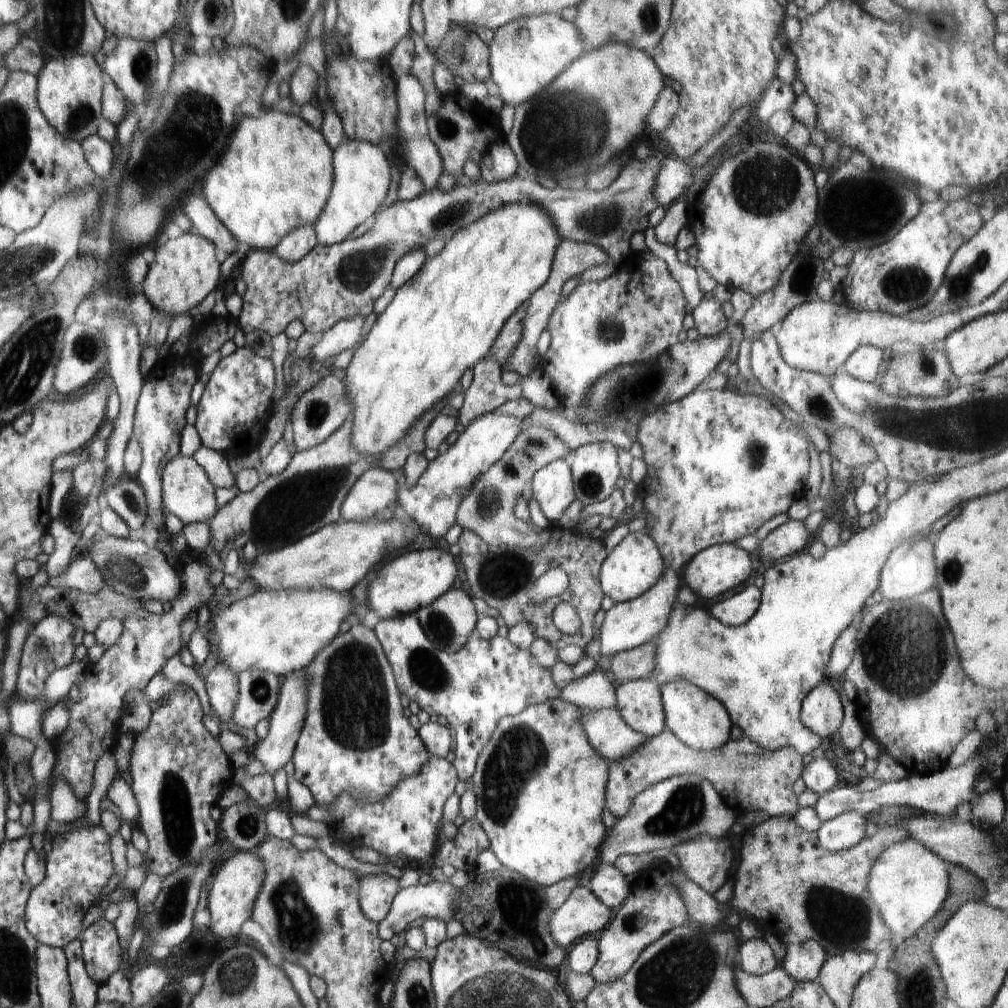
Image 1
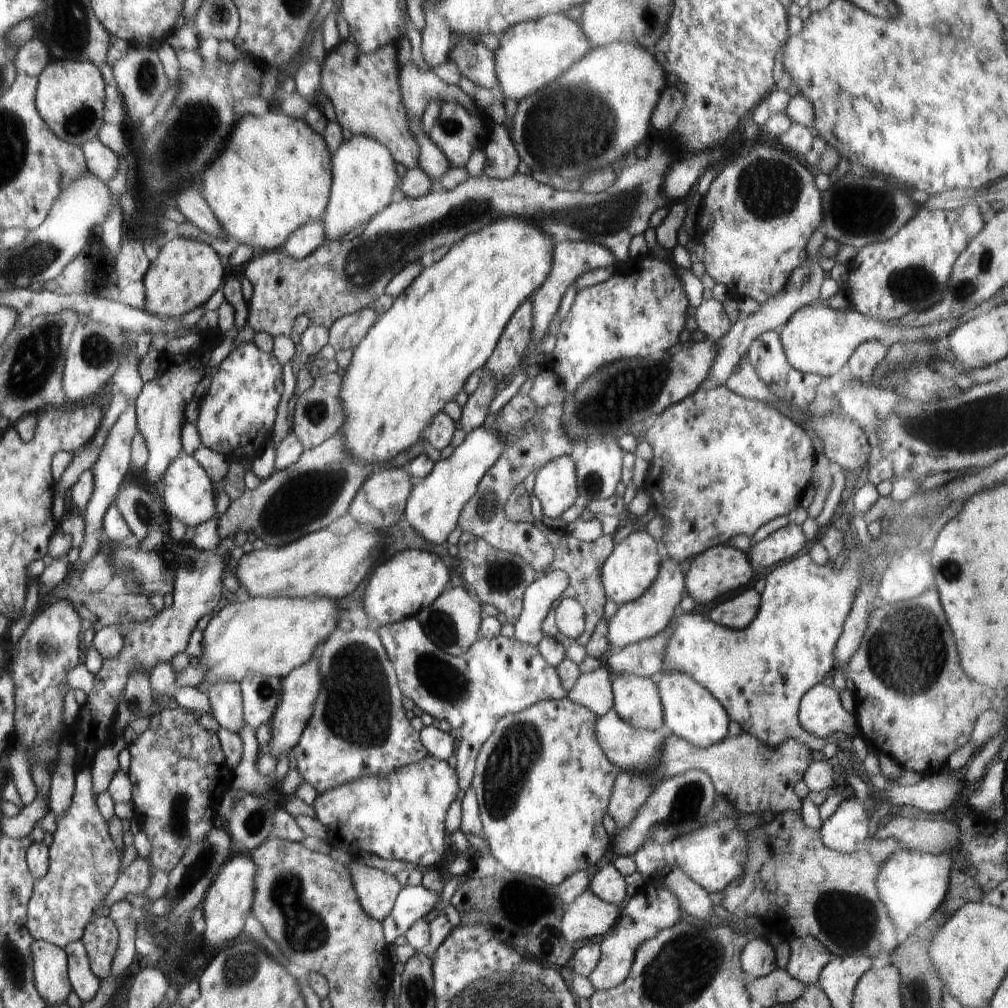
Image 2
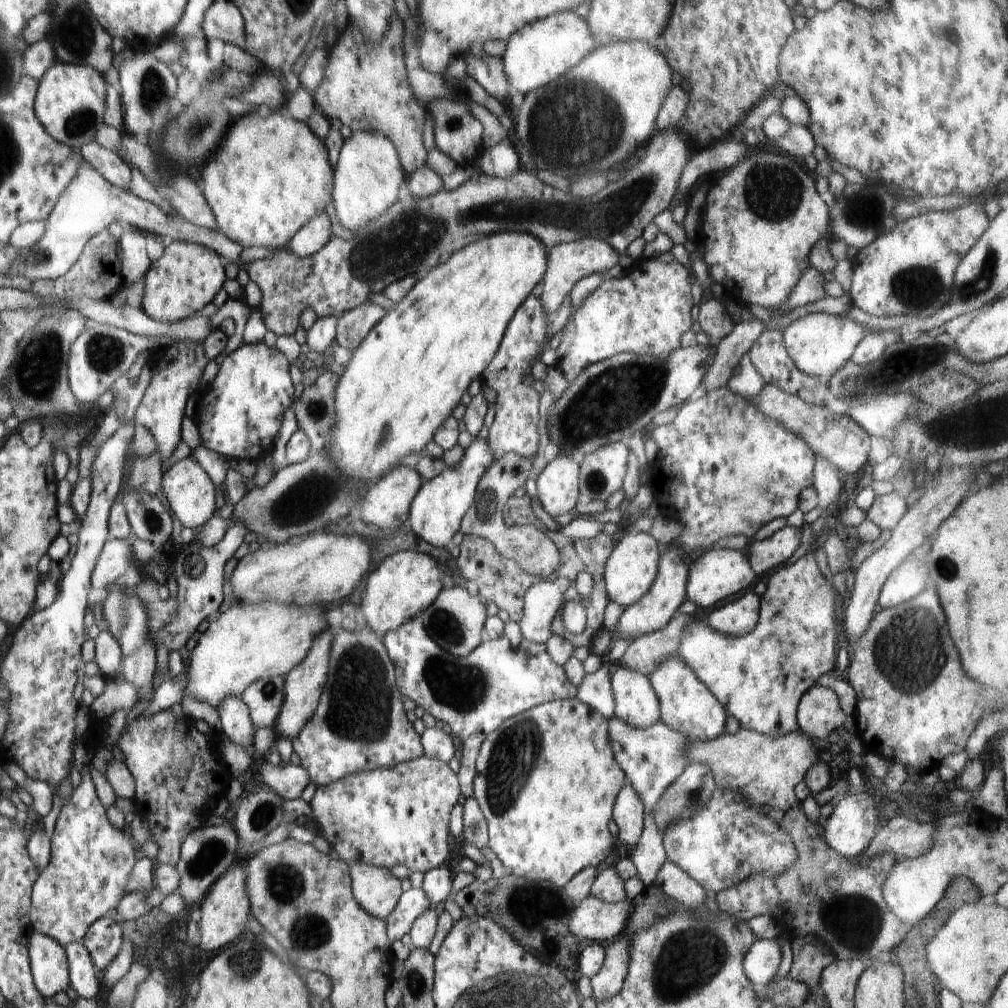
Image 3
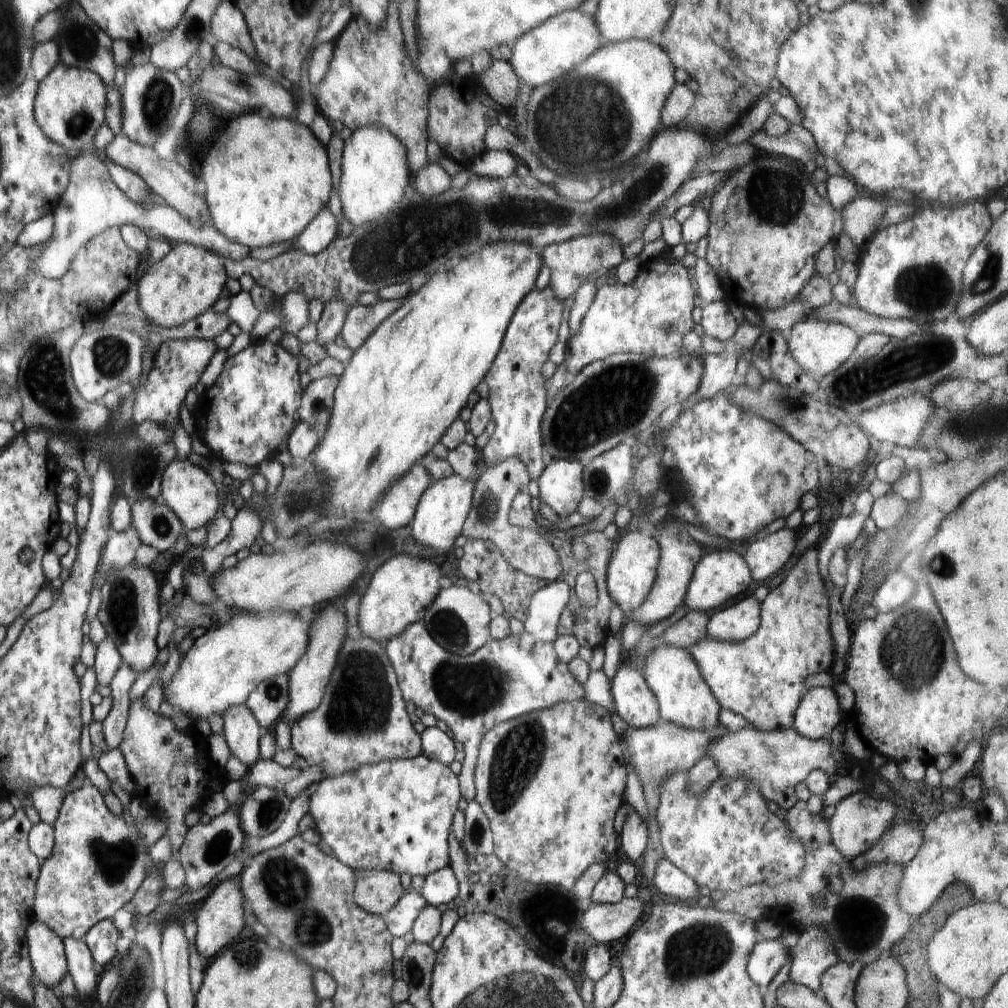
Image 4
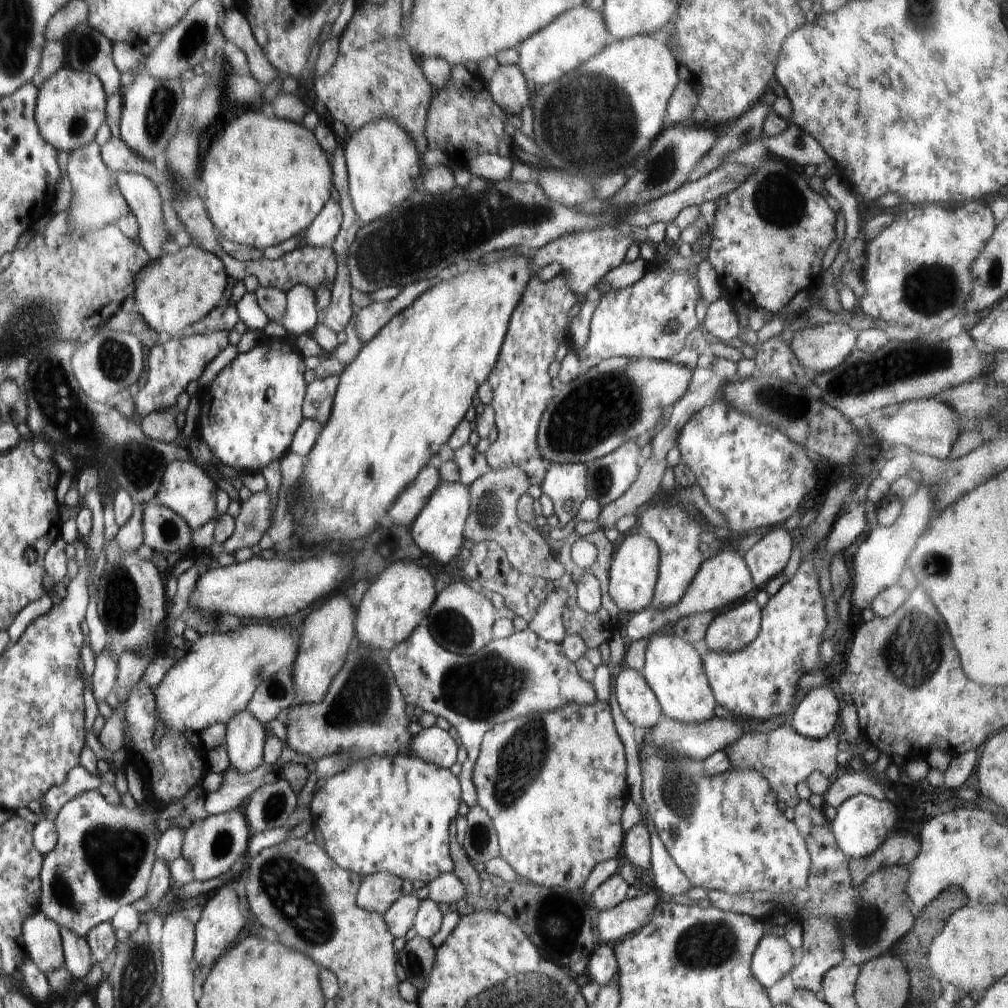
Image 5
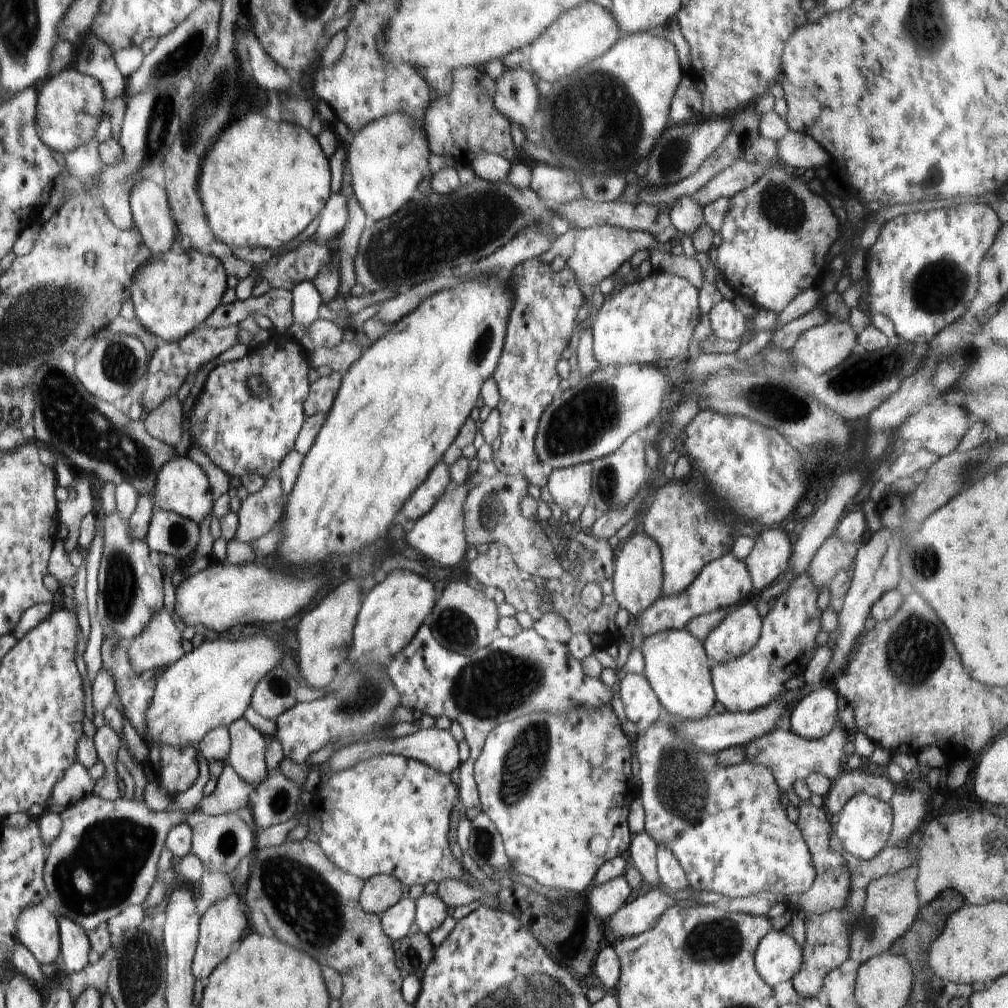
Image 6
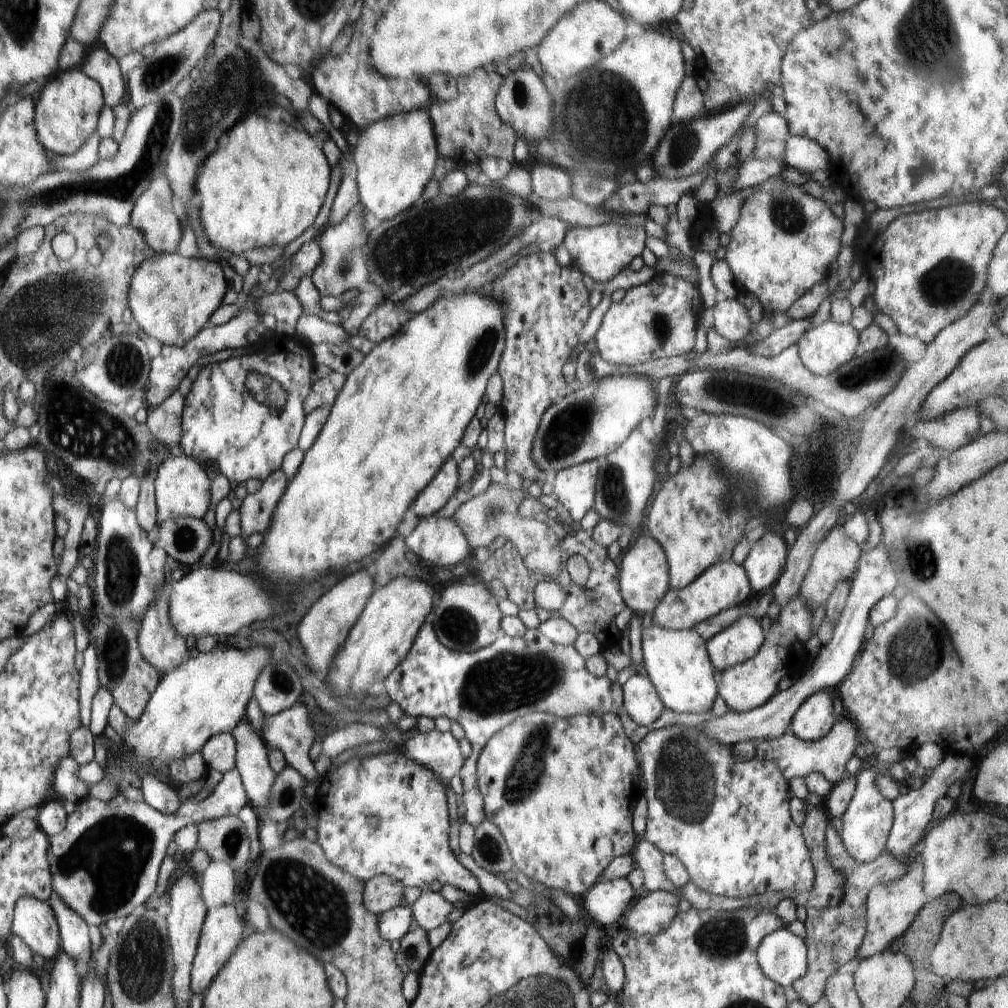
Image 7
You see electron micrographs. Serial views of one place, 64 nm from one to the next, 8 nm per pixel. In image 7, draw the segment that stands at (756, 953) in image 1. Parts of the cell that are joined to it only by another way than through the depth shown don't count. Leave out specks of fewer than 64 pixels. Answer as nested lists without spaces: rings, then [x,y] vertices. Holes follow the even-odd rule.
[[[788,927],[767,934],[758,945],[760,970],[780,986],[790,986],[808,972],[808,948]]]

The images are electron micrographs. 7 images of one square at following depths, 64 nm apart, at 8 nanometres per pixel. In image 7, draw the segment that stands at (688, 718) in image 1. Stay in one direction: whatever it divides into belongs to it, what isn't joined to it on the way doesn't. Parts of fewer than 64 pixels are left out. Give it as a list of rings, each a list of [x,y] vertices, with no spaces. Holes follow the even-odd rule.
[[[646,626],[642,630],[642,656],[648,678],[652,681],[666,709],[678,713],[709,712],[718,696],[717,673],[712,666],[706,641],[698,632],[680,631],[660,626]]]

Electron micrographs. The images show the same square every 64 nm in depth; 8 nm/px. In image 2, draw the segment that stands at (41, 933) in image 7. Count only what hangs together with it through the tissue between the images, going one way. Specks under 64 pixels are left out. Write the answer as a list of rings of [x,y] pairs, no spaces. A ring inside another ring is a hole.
[[[38,940],[38,946],[34,946],[34,958],[38,958],[38,990],[42,990],[42,998],[46,998],[48,1007],[66,1004],[73,989],[65,949]]]

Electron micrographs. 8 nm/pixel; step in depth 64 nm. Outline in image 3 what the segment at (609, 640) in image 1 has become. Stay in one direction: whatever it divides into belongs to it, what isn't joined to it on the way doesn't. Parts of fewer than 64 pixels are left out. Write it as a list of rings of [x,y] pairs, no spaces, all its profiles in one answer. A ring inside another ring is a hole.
[[[673,541],[661,548],[658,572],[650,590],[636,604],[623,608],[624,612],[622,612],[616,632],[613,634],[615,638],[636,639],[638,636],[660,630],[670,622],[682,602],[687,600],[688,571],[691,563],[689,556]]]

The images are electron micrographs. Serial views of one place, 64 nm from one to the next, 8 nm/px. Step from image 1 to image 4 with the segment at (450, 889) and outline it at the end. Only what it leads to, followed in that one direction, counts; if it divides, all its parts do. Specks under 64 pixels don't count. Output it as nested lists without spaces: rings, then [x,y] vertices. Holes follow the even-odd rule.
[[[410,890],[406,892],[390,913],[383,918],[390,935],[393,938],[403,938],[411,932],[413,923],[419,913],[427,906],[422,894]]]

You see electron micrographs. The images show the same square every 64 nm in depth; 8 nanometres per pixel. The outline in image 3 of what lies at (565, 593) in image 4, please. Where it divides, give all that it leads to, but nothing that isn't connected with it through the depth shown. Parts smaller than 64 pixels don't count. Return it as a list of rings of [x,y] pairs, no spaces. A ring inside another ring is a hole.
[[[553,576],[546,581],[539,580],[524,595],[522,620],[518,622],[524,639],[545,644],[552,638],[551,625],[567,602],[569,586],[565,576]]]

